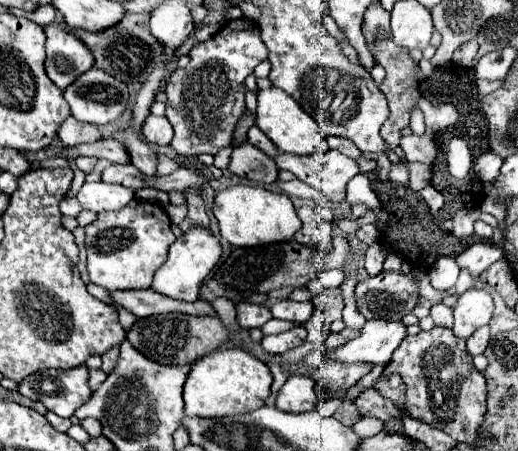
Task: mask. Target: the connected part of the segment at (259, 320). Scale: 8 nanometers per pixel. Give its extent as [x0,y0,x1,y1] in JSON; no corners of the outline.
[235,302,273,330]

